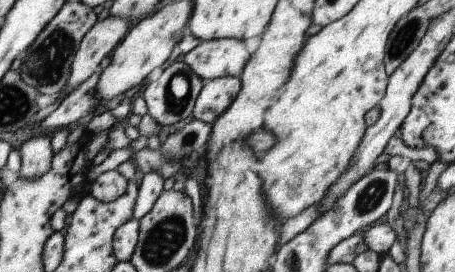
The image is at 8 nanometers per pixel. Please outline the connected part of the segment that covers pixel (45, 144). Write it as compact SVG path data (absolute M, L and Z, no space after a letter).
M50 134L32 136L20 144L18 151L21 166L17 171L20 178L34 180L44 172L48 172L53 156L50 138Z

